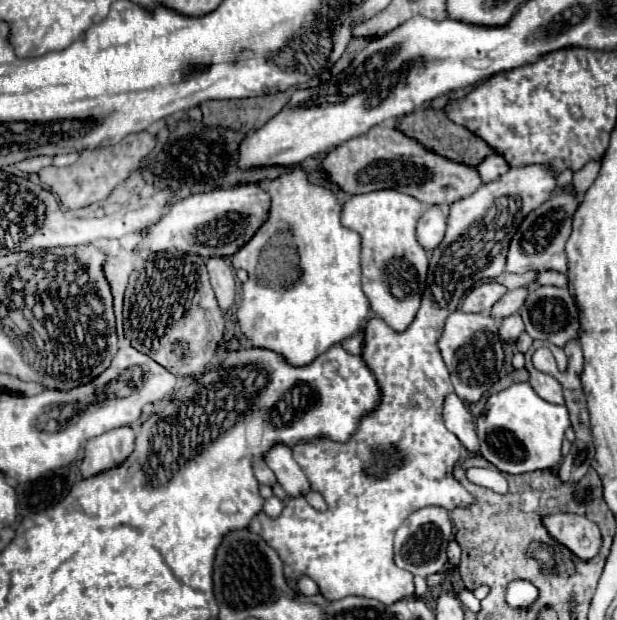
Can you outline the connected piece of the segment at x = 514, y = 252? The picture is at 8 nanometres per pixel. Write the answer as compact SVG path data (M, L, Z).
M561 192L549 198L541 208L533 210L517 230L517 234L511 240L507 266L505 270L511 273L527 272L527 270L555 270L555 272L567 272L567 260L565 260L565 242L571 232L573 212L577 210L579 198L573 192Z

